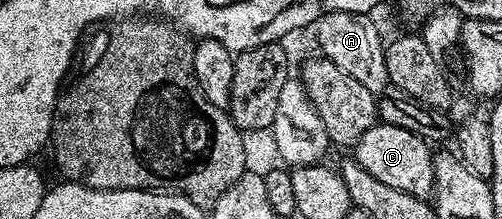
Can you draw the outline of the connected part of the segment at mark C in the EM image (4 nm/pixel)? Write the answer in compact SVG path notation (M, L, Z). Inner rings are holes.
M378 122L363 134L355 145L355 159L371 178L379 178L379 182L384 182L391 186L391 190L406 192L412 196L429 198L433 195L433 157L435 155L430 141L424 140L416 132L403 130L403 126L395 126Z

